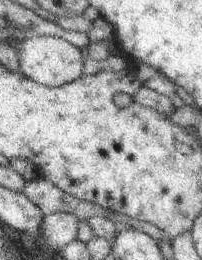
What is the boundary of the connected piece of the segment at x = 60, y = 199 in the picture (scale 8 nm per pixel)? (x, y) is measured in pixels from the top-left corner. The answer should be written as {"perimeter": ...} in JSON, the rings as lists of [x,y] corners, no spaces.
{"perimeter":[[[41,176],[26,181],[22,193],[28,196],[44,215],[71,213],[82,220],[91,220],[91,216],[99,217],[101,214],[97,206],[63,192]]]}

